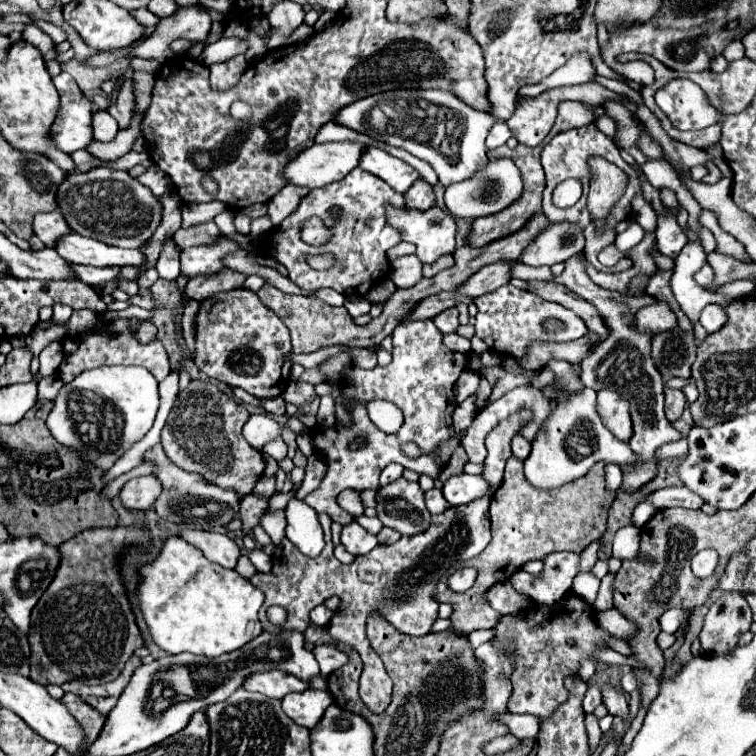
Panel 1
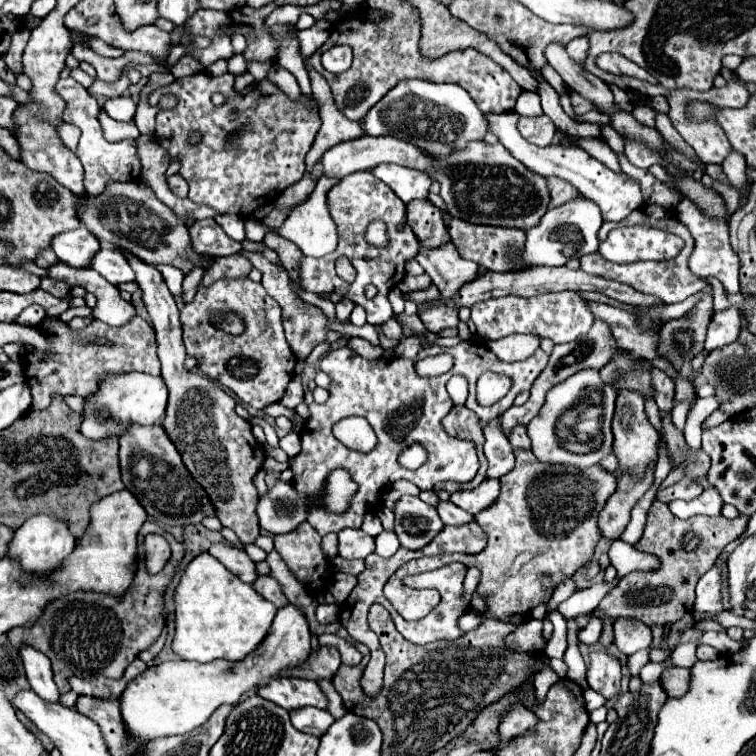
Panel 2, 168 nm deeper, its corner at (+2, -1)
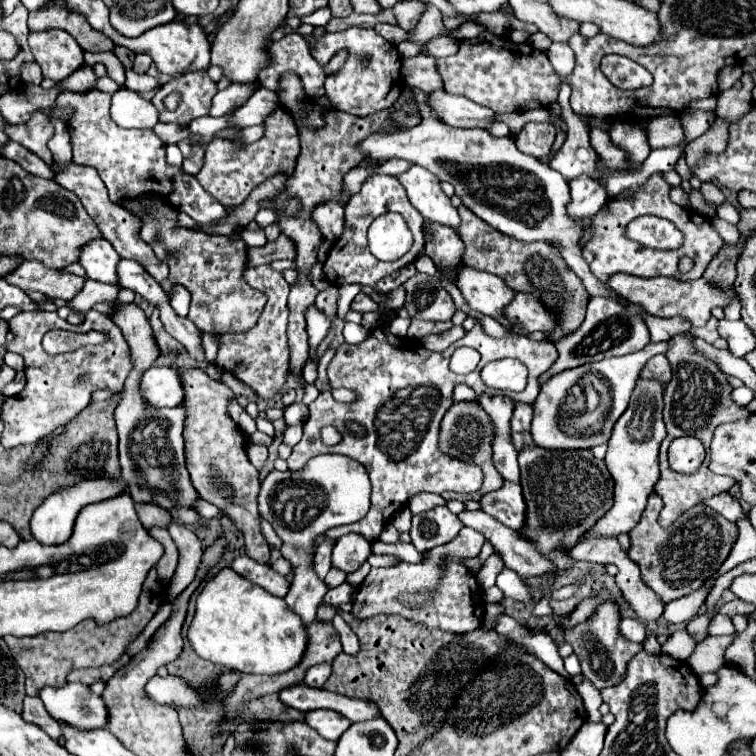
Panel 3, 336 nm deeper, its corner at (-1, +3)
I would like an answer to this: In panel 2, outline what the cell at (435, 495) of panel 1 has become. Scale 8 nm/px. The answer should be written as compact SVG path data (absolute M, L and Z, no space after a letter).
M439 500L437 504L437 512L439 512L439 518L443 520L443 524L465 524L465 522L471 522L473 516L465 510L461 510L459 506L455 506L453 502L447 502L447 500Z

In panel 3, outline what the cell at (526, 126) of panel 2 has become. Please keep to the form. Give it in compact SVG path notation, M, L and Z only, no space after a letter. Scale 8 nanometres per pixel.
M550 122L544 124L526 124L516 136L516 146L534 158L544 158L554 142L556 128Z

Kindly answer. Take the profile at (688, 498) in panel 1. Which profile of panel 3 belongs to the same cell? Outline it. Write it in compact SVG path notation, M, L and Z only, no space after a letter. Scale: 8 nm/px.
M728 492L712 496L712 498L704 500L704 504L714 508L716 512L720 512L724 518L728 518L732 522L738 522L744 516L744 512L740 508L740 500L736 496L732 496L732 494L728 494Z

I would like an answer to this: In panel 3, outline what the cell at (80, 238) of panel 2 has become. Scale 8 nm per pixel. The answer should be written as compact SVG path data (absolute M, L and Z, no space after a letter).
M104 238L86 244L86 248L82 248L82 254L80 254L80 264L86 268L88 278L106 282L106 284L116 284L116 286L120 286L118 274L116 274L118 260L122 258L112 248L112 244Z

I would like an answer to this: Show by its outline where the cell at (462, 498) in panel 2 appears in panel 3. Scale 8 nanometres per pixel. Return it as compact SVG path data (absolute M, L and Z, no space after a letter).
M504 482L500 490L482 496L480 504L486 514L514 530L522 530L526 526L526 502L520 484Z

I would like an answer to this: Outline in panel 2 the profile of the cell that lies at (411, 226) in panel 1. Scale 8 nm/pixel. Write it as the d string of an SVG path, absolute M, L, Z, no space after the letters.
M451 242L443 244L443 248L423 248L423 244L419 244L415 260L431 276L443 300L449 300L463 284L475 280L479 272L479 266L461 258Z

